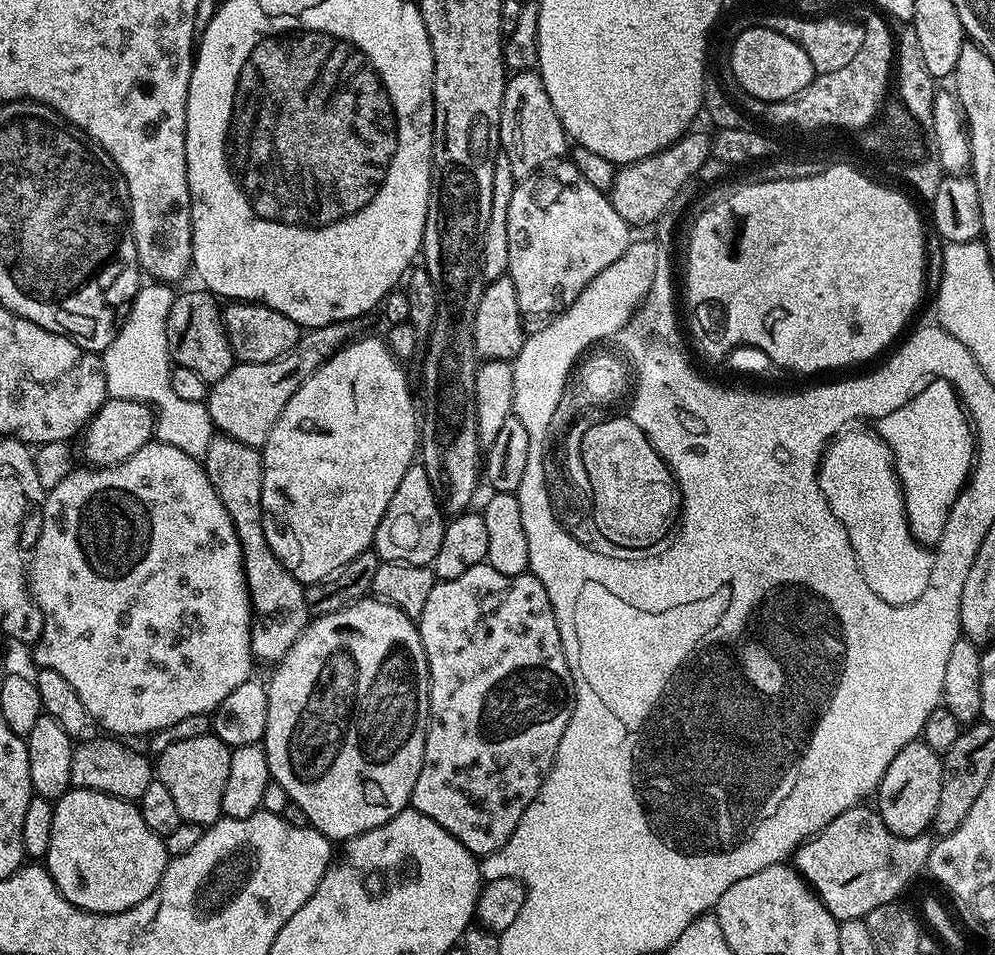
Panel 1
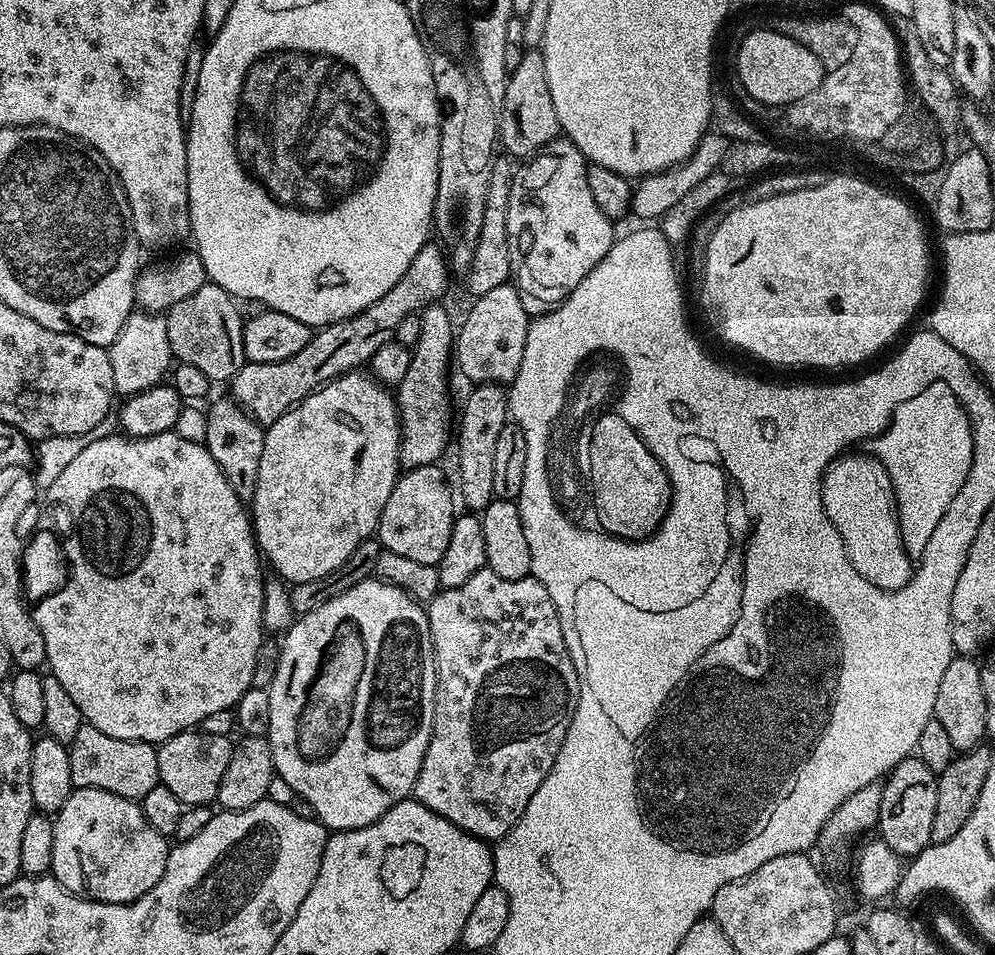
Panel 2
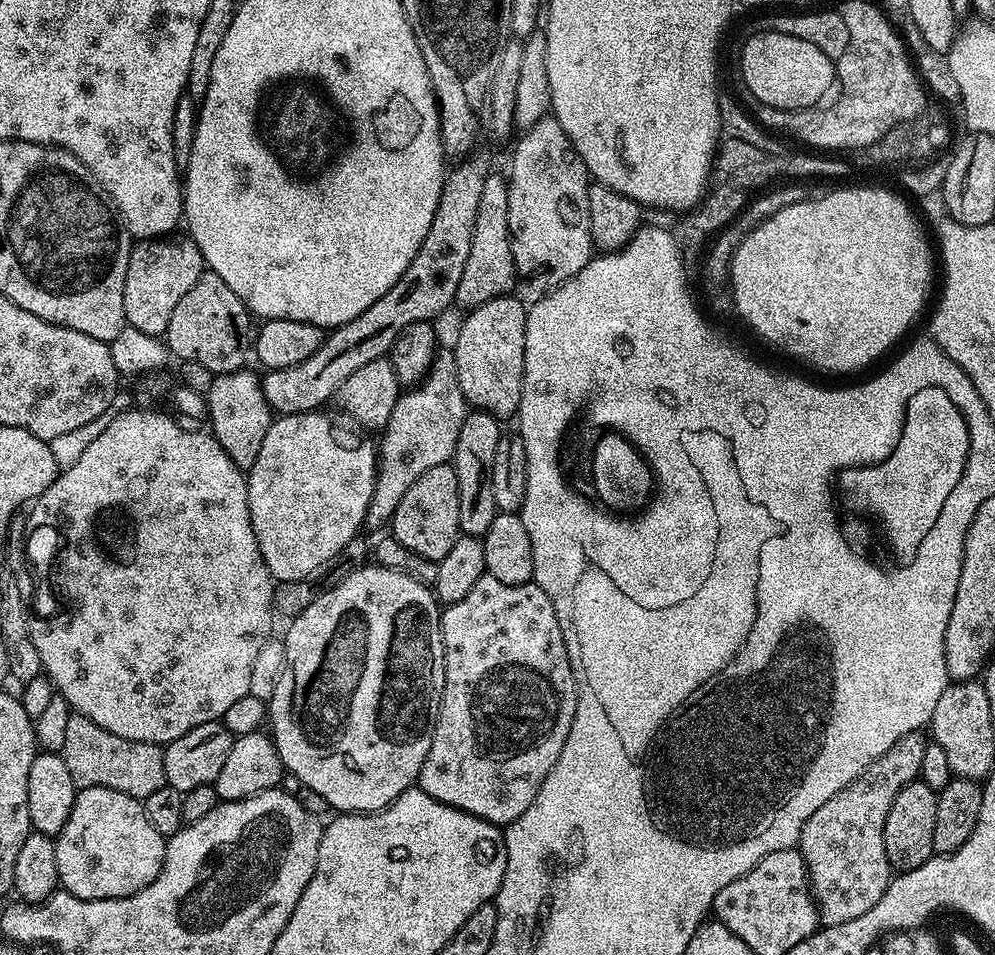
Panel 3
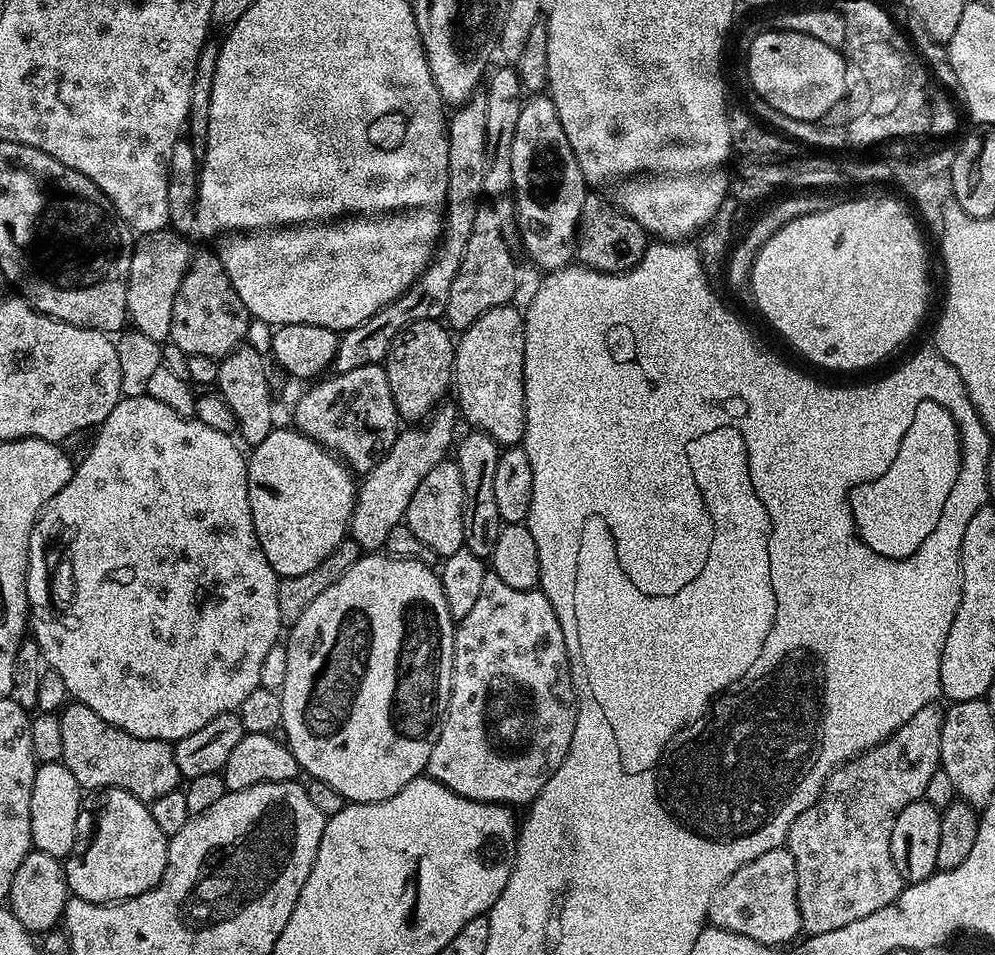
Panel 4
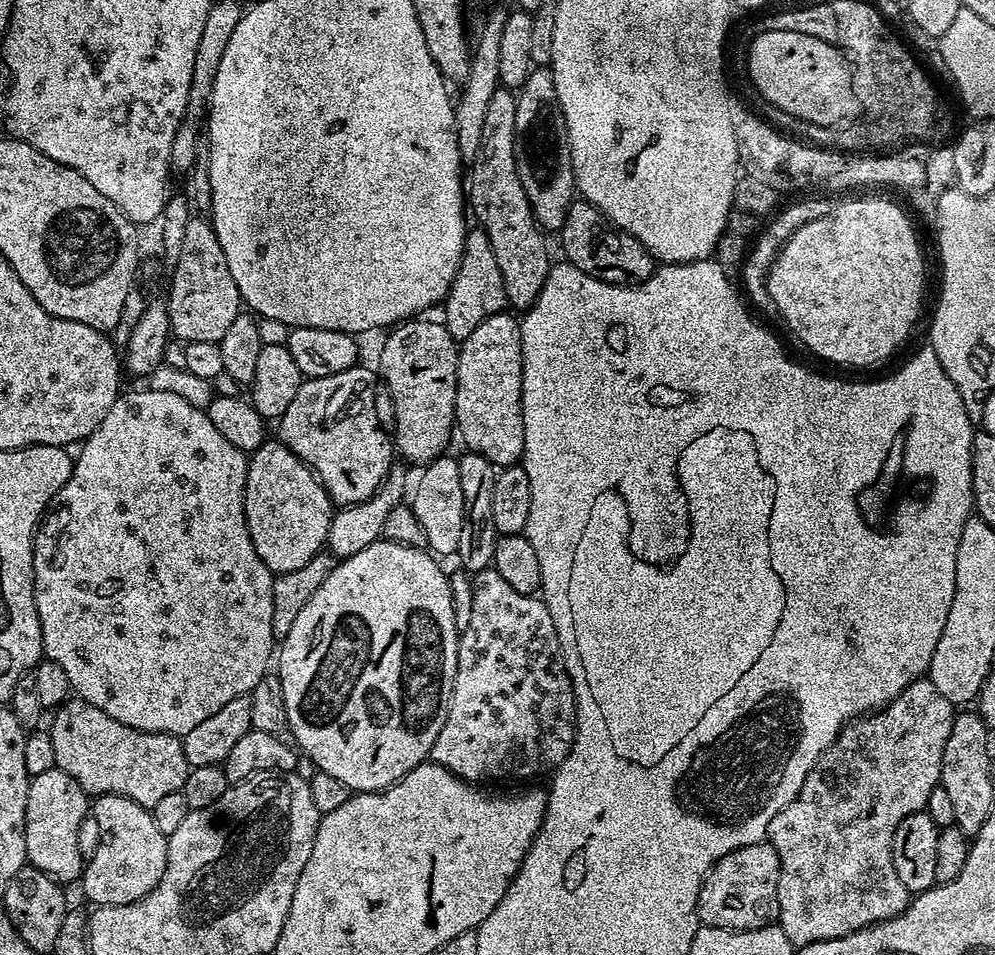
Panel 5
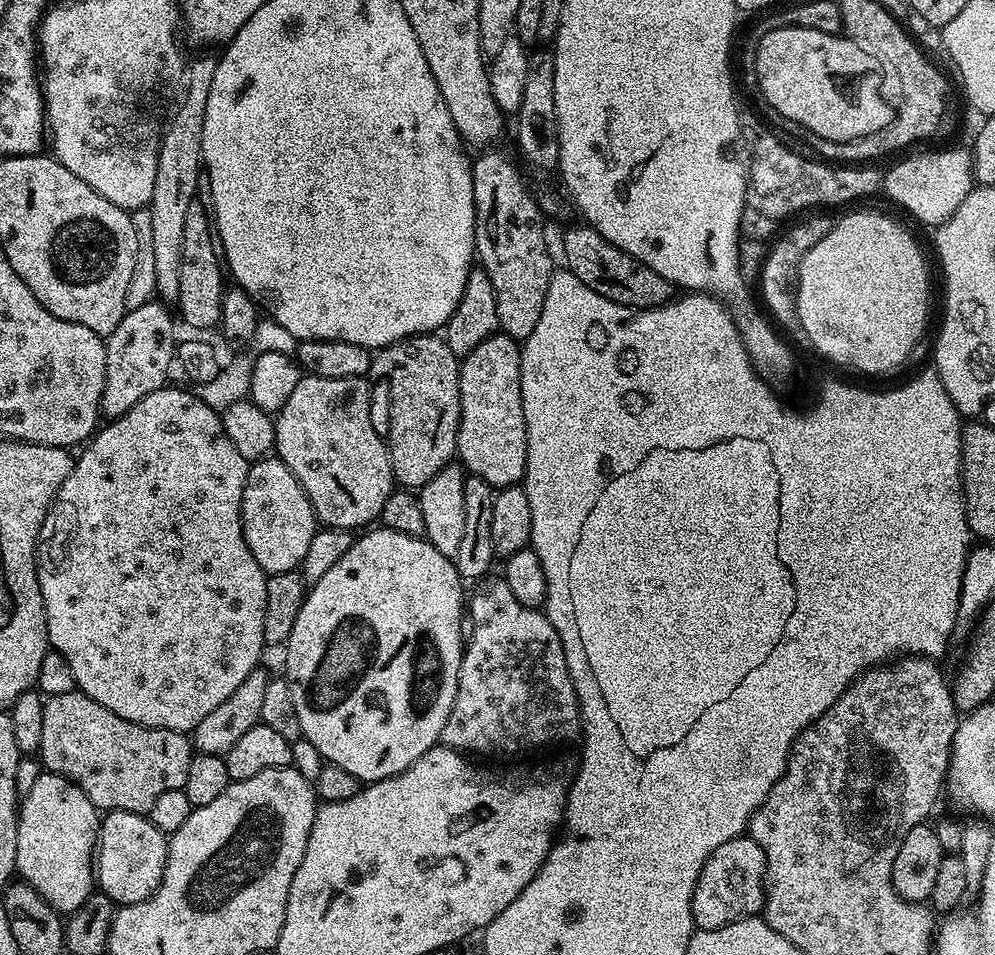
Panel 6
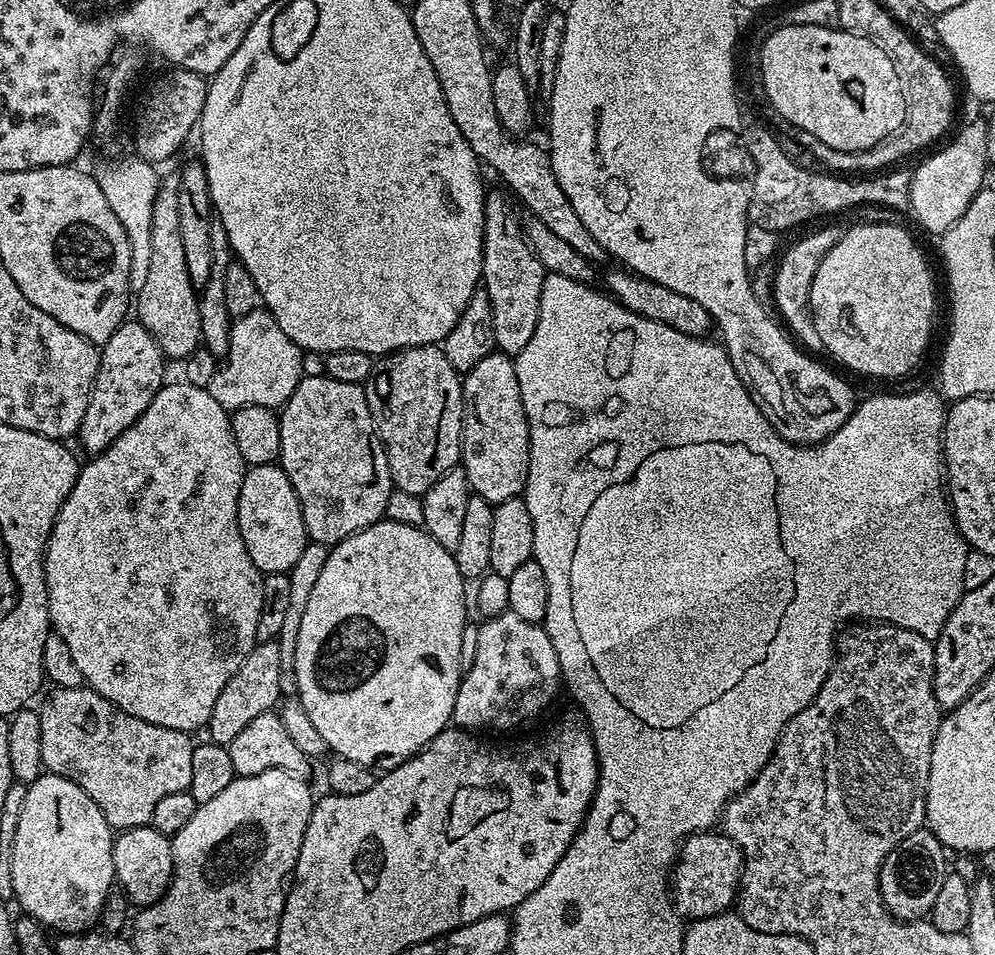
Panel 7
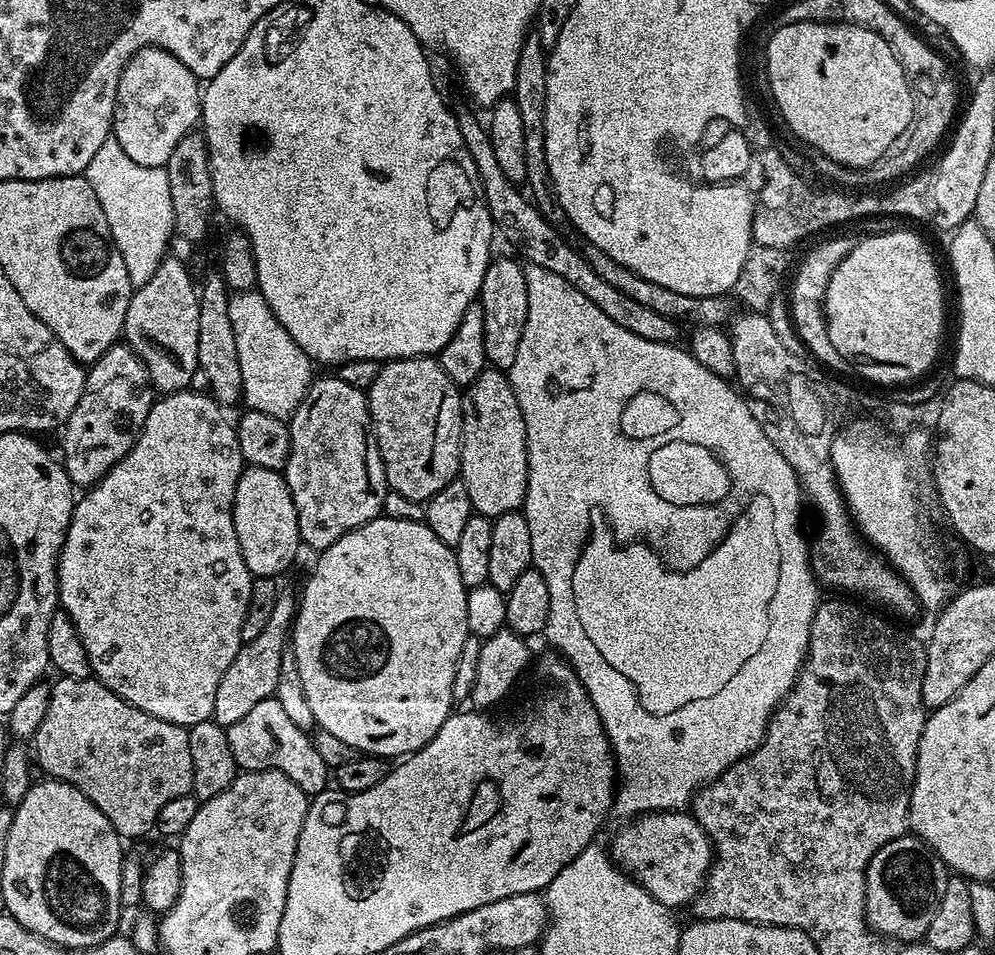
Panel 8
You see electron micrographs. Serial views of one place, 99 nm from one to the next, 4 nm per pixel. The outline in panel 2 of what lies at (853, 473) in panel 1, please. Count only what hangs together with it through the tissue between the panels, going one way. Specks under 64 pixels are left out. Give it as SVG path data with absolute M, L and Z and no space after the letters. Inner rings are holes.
M837 456L835 468L824 473L822 506L839 530L854 570L858 570L858 574L876 588L897 592L911 580L914 560L903 548L896 498L886 481L888 477L883 477L880 465L860 459L842 461Z

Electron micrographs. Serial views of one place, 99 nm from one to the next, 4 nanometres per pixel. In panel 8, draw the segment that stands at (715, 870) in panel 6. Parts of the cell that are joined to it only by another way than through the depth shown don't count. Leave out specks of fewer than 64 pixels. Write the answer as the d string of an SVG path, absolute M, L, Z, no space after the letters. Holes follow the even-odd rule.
M684 810L645 812L629 819L612 840L610 855L617 868L637 880L662 906L677 910L691 905L705 887L708 870L714 859L712 840L702 830L696 817Z

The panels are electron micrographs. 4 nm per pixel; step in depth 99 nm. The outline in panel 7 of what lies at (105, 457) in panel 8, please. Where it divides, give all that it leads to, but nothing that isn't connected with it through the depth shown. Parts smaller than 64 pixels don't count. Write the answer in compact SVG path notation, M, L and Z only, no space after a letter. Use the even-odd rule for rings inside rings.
M135 318L125 319L123 324L110 334L110 338L99 349L100 369L86 406L86 414L80 423L78 441L88 454L105 452L150 406L154 394L166 383L164 364L166 357L156 339Z

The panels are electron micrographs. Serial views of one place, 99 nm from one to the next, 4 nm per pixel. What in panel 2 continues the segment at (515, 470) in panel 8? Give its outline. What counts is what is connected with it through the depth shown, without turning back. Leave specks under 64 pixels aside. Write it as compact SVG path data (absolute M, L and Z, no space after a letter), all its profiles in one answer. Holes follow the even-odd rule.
M511 283L497 286L487 294L475 297L471 301L472 309L464 316L464 321L459 321L458 331L454 336L454 364L460 367L460 372L466 379L472 380L473 385L498 384L511 385L512 379L518 374L522 366L522 350L526 350L526 334L530 317L528 311L522 306L522 298L518 290Z

